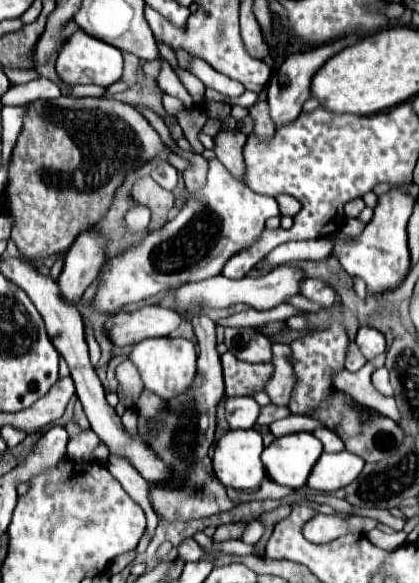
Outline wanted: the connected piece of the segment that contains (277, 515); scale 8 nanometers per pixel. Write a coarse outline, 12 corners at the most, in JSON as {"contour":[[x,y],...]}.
{"contour":[[281,505],[259,520],[266,531],[256,543],[263,554],[274,526],[291,513],[292,507]]}

